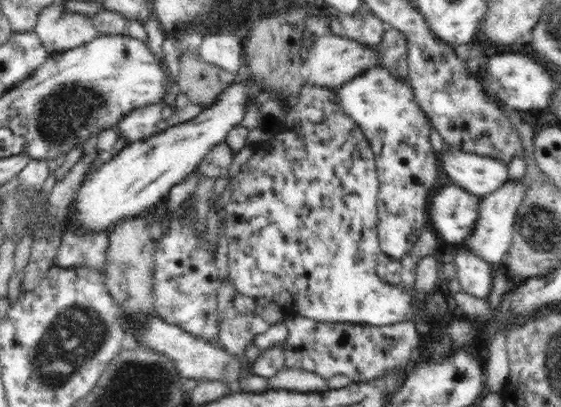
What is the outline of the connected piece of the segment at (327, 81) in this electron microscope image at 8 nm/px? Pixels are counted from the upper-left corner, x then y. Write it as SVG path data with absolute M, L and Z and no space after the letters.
M322 35L314 41L310 51L304 55L304 64L310 69L308 84L318 87L337 89L347 81L354 79L372 67L380 67L380 52L378 46L368 46L354 39L344 38L342 35Z

